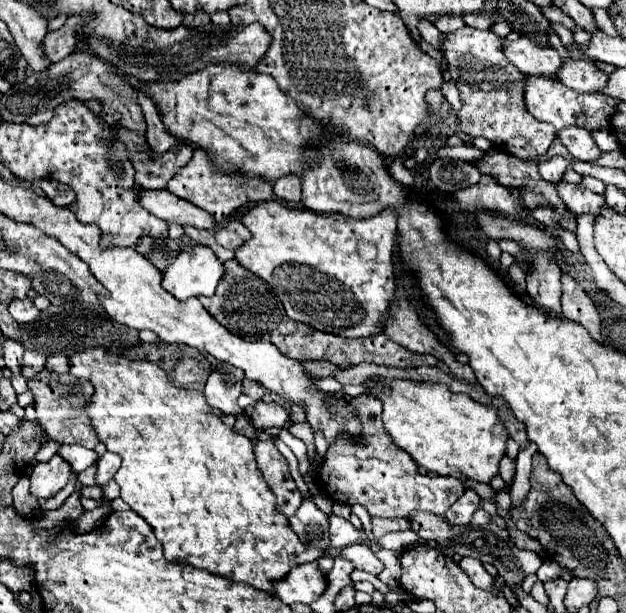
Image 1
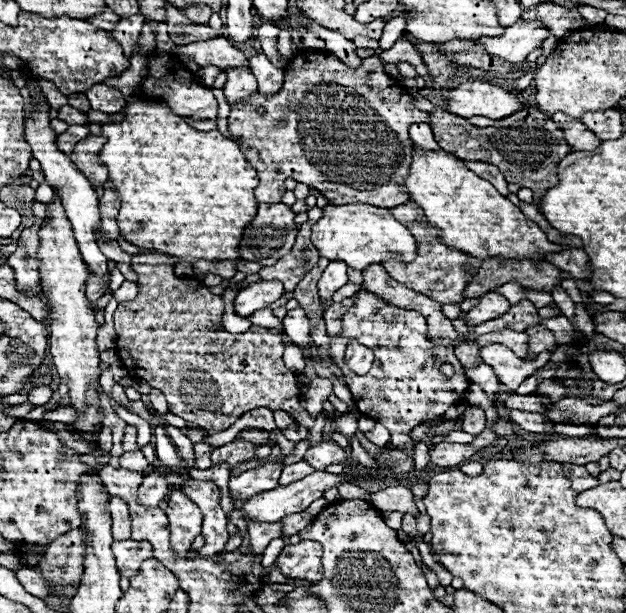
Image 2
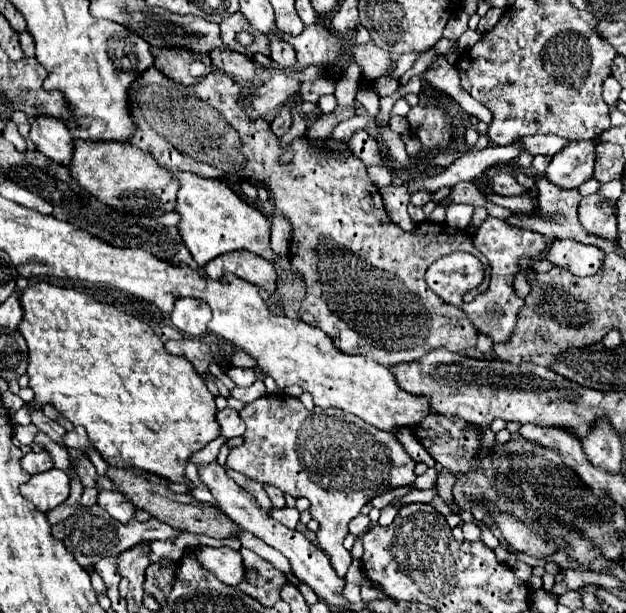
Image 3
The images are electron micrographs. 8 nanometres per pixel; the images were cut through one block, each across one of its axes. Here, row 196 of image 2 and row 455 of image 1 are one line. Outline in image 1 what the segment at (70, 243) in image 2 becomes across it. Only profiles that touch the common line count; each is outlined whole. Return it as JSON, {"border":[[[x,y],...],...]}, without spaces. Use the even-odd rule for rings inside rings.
{"border":[[[54,454],[48,462],[38,462],[30,474],[30,492],[36,498],[52,498],[58,490],[64,488],[72,470],[64,464],[64,458]]]}

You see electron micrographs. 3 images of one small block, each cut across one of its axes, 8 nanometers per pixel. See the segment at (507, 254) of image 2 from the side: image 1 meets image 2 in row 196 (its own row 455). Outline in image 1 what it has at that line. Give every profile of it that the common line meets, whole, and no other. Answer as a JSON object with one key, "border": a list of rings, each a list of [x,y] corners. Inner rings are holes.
{"border":[[[368,380],[366,384],[374,388],[372,394],[382,398],[384,426],[392,436],[392,442],[398,448],[406,450],[418,462],[418,466],[436,472],[438,476],[460,476],[462,482],[472,480],[490,484],[490,480],[498,474],[498,464],[506,454],[508,432],[504,428],[504,422],[498,418],[496,408],[478,404],[468,394],[454,394],[442,384],[414,384],[412,380],[394,380],[392,388],[386,388],[384,384],[376,384],[372,380]]]}

